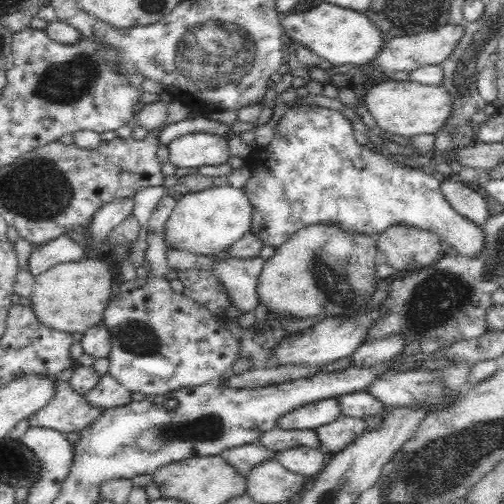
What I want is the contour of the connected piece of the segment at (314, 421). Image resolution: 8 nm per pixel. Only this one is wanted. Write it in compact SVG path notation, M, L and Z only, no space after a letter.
M325 399L319 402L294 408L277 418L276 427L284 430L317 429L318 426L334 422L341 415L339 403L335 399Z

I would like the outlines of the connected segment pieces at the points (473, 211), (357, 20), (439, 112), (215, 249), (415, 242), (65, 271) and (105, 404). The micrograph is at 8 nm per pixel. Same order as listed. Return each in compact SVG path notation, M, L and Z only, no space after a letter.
M448 178L439 184L442 195L446 197L446 201L458 214L477 225L486 222L491 213L489 202L478 192L477 186L453 182Z
M326 1L306 11L283 14L280 24L293 43L309 48L334 65L366 65L382 48L383 40L387 39L387 35L370 22L365 12L342 8Z
M388 80L371 87L364 94L363 100L374 117L376 125L382 131L406 138L417 136L417 134L434 134L436 130L444 126L444 122L448 120L448 115L452 112L450 95L443 87L443 83L438 86L426 86L410 80Z
M212 186L207 190L178 195L174 210L164 225L163 239L167 249L210 256L227 251L251 230L252 205L242 189Z
M400 224L380 233L377 248L380 261L396 271L417 271L443 256L440 242L432 231Z
M101 257L58 264L35 276L29 307L38 322L52 330L83 333L103 320L104 309L112 297L110 285L116 277Z
M106 373L98 379L92 391L84 395L84 399L92 406L111 409L132 402L132 392Z

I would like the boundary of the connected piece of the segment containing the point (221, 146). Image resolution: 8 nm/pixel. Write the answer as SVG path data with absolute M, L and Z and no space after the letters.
M192 132L172 140L168 145L170 163L177 168L196 171L202 166L228 164L230 148L225 138L202 132Z

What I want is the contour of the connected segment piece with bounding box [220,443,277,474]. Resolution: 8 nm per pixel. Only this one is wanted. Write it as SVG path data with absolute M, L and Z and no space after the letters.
M250 443L223 450L220 455L230 466L236 469L238 474L247 474L259 462L275 459L276 453L276 451Z

